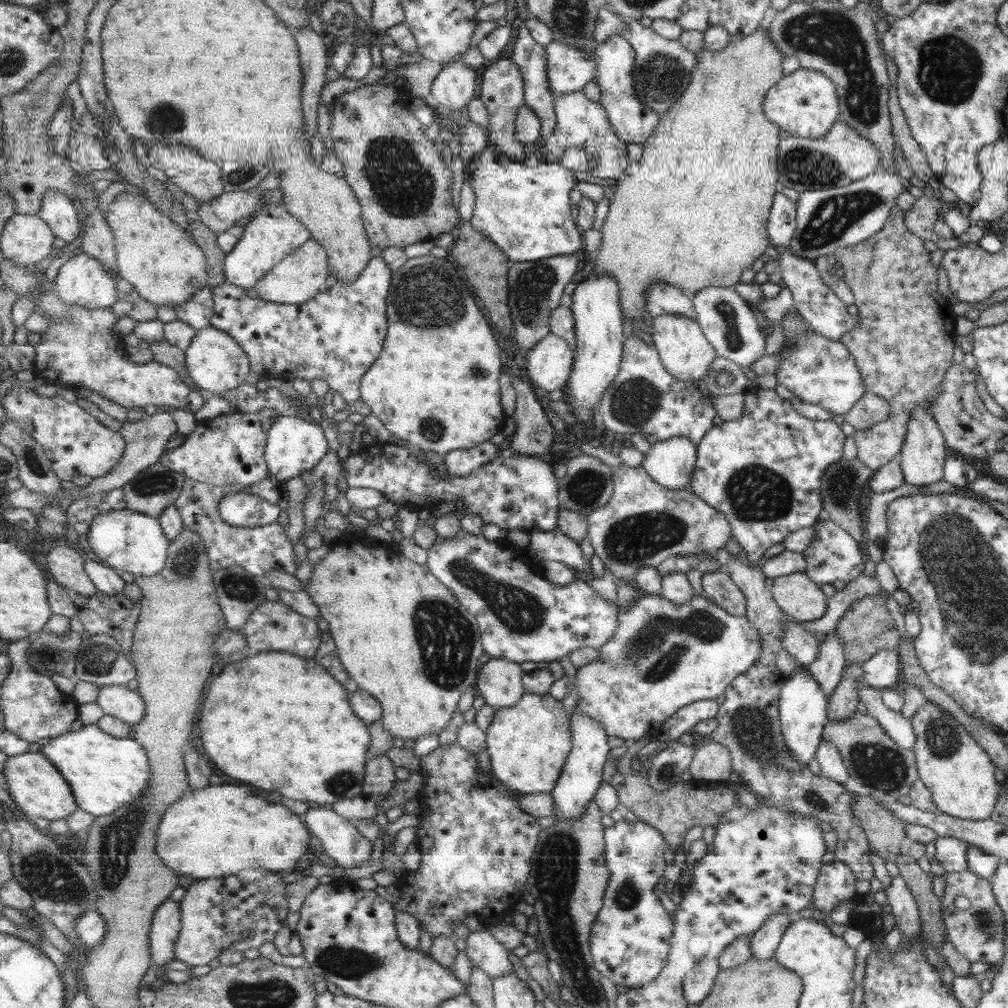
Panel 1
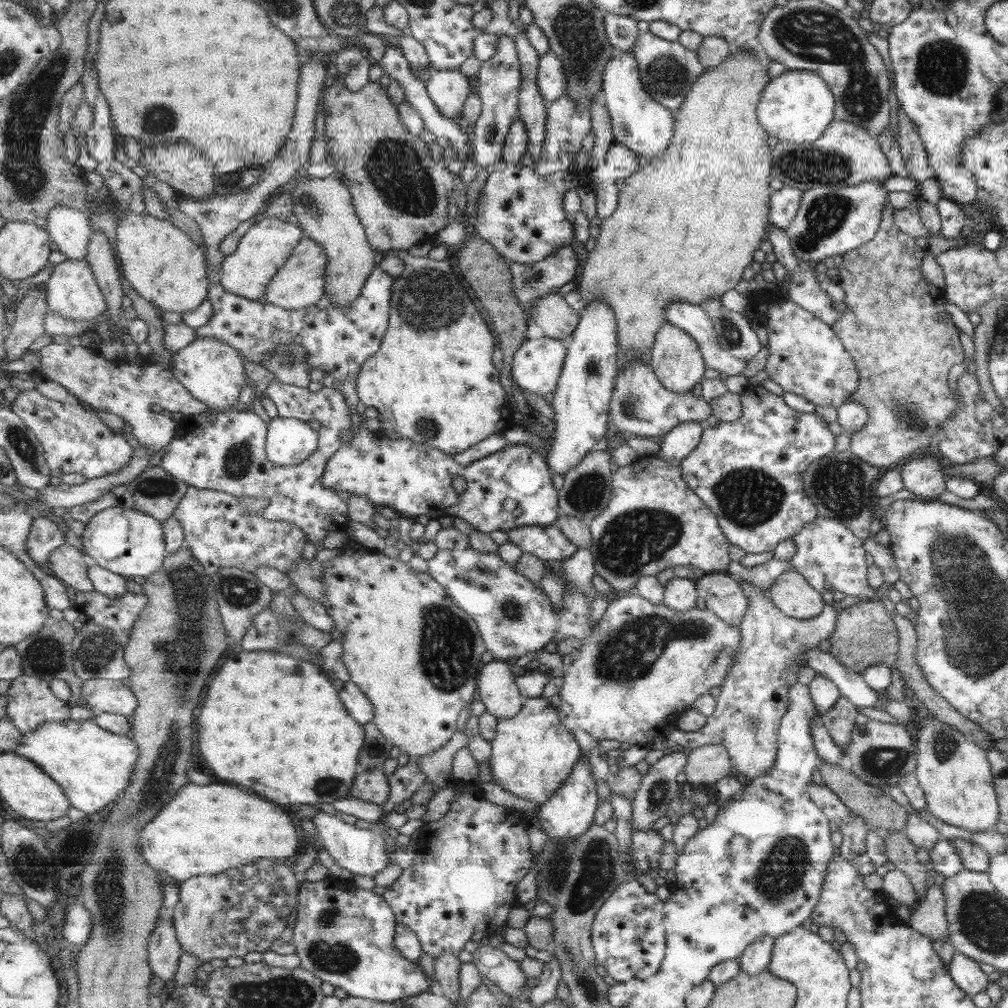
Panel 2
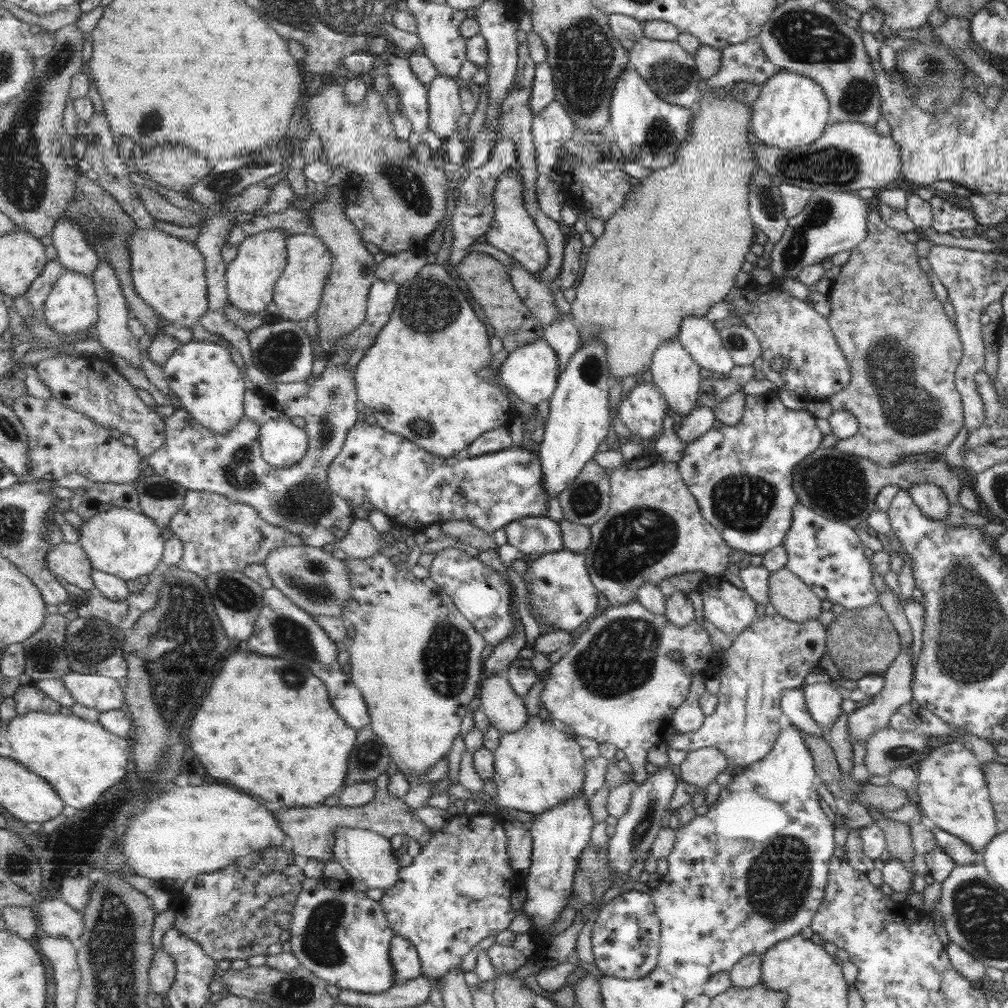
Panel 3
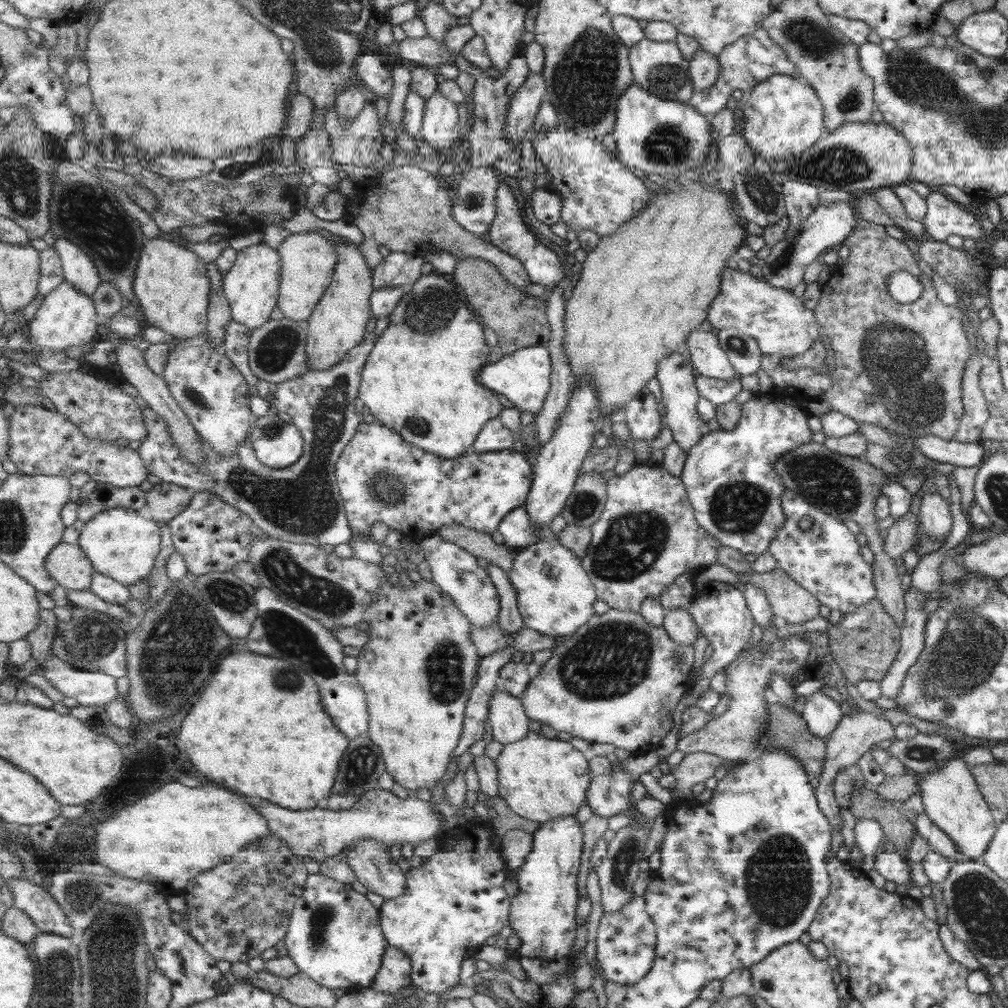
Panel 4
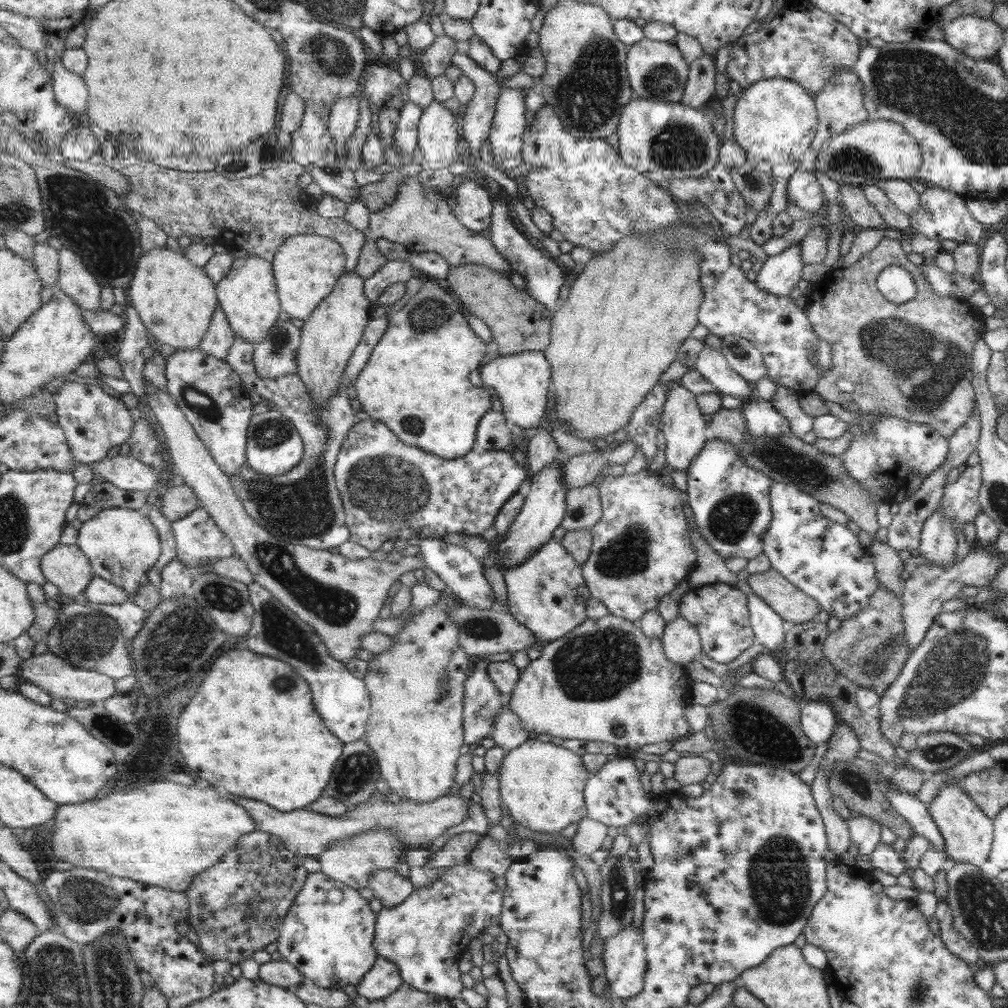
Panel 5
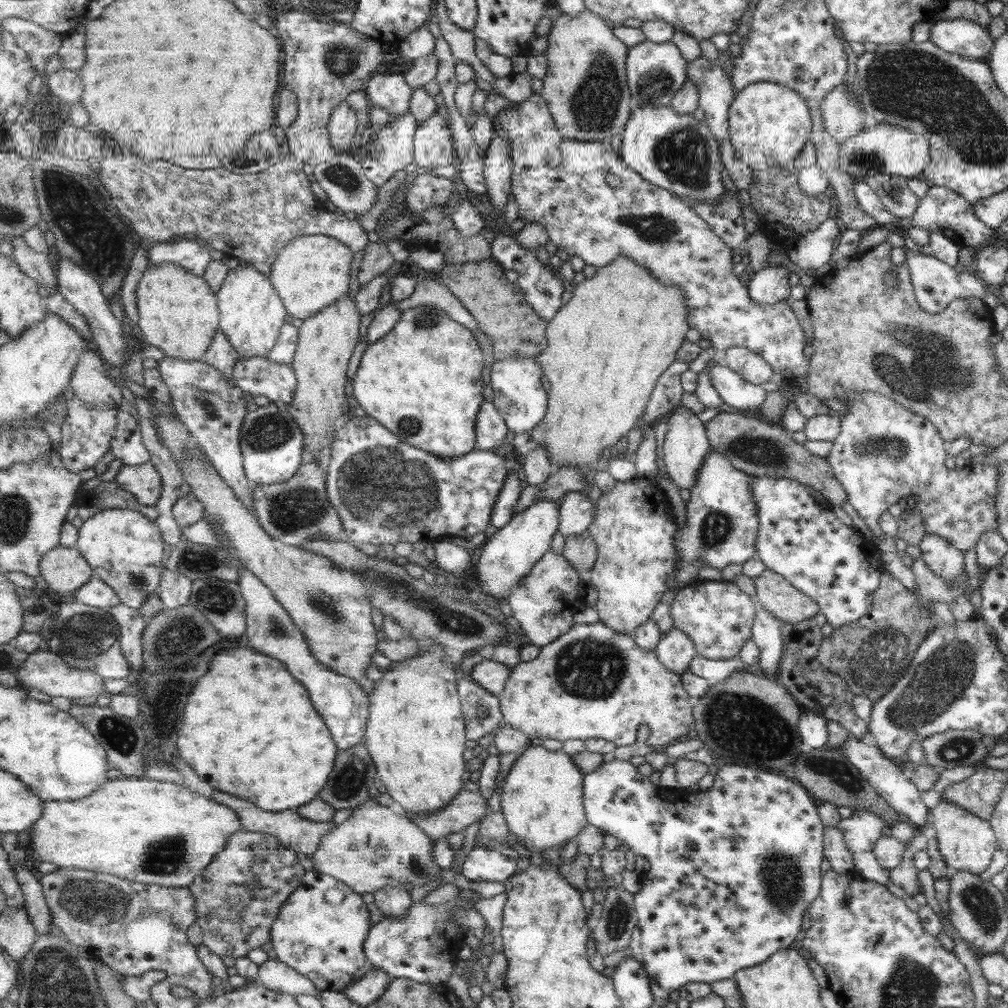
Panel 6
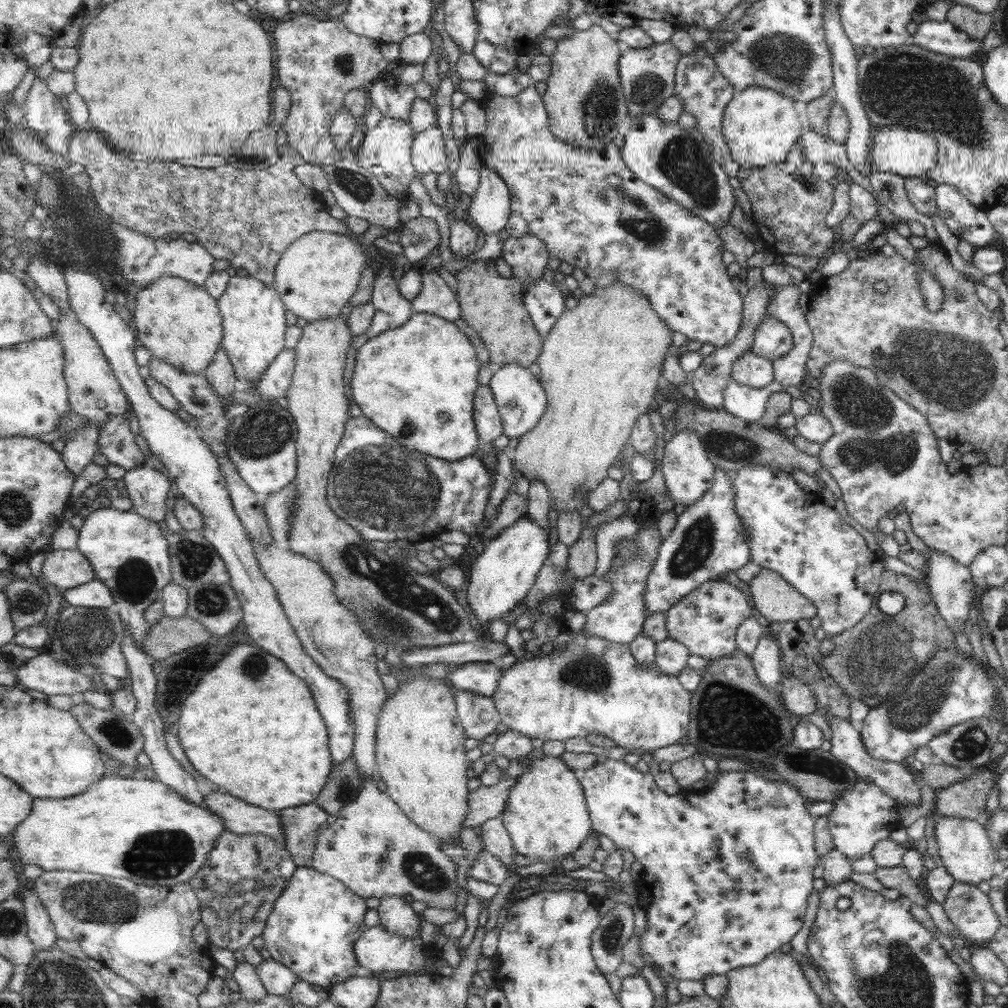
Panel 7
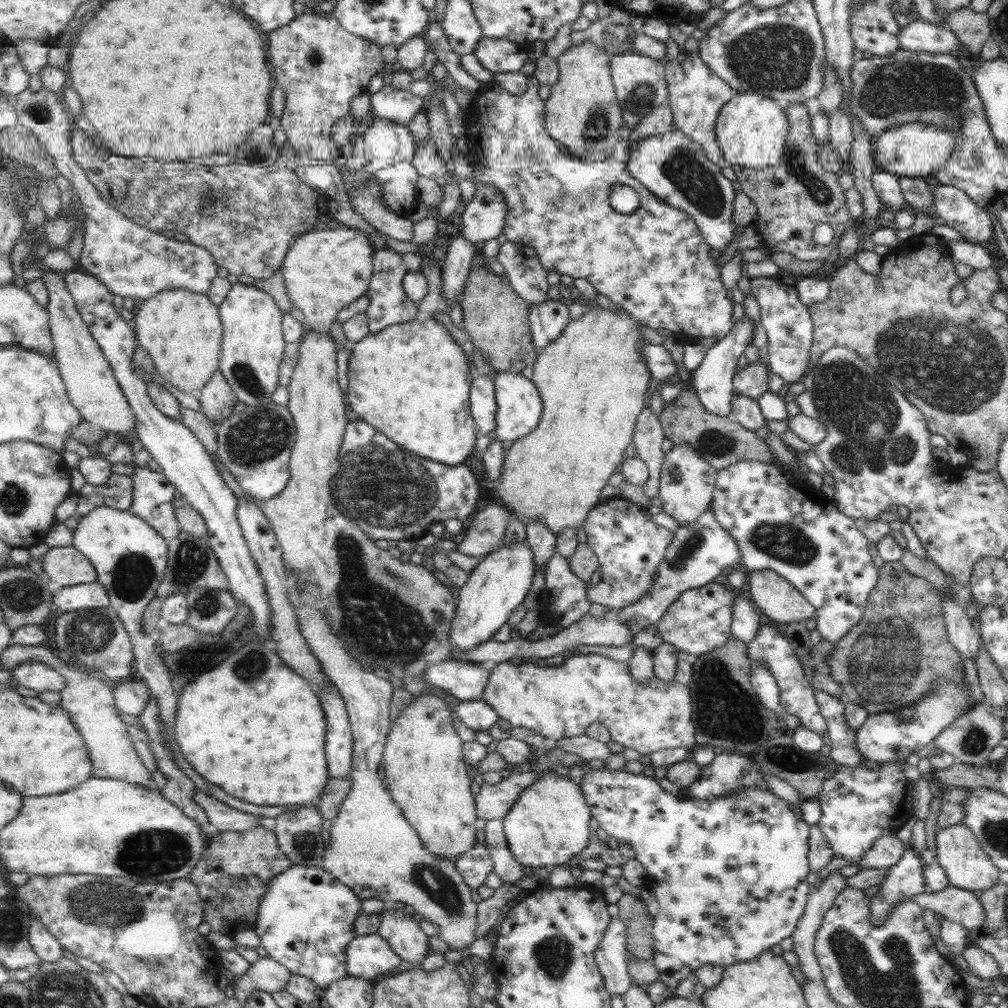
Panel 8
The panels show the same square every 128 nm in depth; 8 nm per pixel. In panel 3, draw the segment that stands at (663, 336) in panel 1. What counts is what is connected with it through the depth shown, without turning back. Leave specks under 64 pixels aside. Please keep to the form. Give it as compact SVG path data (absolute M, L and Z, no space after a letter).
M678 338L671 339L663 343L655 351L653 362L650 368L652 380L661 389L663 395L669 403L669 408L675 410L681 418L689 417L695 408L695 402L699 403L699 393L701 392L701 379L699 377L699 363L685 349Z

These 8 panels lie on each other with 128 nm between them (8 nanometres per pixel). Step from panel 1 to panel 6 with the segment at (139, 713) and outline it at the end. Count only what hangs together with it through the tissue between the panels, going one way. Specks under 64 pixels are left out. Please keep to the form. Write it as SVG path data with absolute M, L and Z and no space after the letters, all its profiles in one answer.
M44 649L36 650L29 655L29 658L21 669L15 672L24 688L36 688L53 696L63 696L63 698L89 698L89 696L101 696L107 693L105 679L103 675L95 671L83 670L72 667L70 663L63 660L61 656Z

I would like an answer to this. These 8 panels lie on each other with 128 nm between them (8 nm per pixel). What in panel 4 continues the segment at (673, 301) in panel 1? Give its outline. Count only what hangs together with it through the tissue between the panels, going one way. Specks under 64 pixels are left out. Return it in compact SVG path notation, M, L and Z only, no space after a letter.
M699 328L691 332L684 347L690 351L690 358L699 375L723 380L736 376L725 352L719 348L716 334L711 330Z

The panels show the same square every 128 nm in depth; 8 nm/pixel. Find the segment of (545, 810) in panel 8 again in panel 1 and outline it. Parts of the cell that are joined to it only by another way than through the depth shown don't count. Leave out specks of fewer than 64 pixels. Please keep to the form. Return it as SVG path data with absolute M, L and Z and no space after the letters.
M525 692L517 705L496 711L486 739L492 772L521 794L551 793L573 749L570 716L563 702L549 694Z

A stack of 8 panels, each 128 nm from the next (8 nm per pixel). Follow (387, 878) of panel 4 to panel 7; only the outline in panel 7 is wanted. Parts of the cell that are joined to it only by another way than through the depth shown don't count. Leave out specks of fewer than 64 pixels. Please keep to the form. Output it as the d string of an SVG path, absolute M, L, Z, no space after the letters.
M395 895L383 897L377 911L381 925L390 932L407 936L418 934L421 924L409 898Z

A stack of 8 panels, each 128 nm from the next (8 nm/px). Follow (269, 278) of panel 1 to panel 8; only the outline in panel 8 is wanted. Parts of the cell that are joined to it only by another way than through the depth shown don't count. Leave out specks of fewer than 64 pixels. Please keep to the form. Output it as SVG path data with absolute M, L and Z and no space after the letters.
M344 225L335 229L304 233L293 242L282 264L281 273L286 294L290 302L305 316L306 326L327 333L337 320L339 312L368 292L374 276L374 254L373 246L365 232Z

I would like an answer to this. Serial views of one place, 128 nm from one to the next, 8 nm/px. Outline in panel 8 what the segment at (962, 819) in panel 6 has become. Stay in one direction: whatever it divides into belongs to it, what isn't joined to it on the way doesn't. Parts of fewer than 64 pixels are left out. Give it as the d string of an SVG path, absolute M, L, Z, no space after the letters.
M957 824L935 830L935 861L944 870L948 884L963 890L981 890L995 885L998 871L987 857L987 853L979 847L973 831L965 824Z

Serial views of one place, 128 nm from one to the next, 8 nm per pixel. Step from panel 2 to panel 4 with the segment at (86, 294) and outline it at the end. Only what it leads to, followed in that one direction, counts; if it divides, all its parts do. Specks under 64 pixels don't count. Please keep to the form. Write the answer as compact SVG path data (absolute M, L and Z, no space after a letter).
M65 281L53 292L44 297L32 320L28 321L29 336L23 350L25 364L37 364L37 349L55 349L65 351L67 346L87 344L98 338L97 326L102 323L95 306L94 297L75 287L73 283Z

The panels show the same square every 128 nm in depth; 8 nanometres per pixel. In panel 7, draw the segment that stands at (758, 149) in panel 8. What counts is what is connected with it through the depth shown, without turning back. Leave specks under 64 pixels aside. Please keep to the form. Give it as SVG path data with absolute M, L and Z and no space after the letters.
M747 87L733 96L735 102L727 106L727 118L722 118L723 134L727 134L727 142L731 142L731 159L739 163L742 170L766 169L783 163L801 134L802 123L793 110L794 100L767 87Z

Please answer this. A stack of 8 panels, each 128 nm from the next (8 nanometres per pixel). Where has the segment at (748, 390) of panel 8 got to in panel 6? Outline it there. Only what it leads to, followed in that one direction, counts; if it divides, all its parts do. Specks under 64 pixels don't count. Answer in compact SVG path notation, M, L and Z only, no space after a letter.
M739 346L725 349L725 366L747 382L762 385L772 378L771 366L755 353Z

